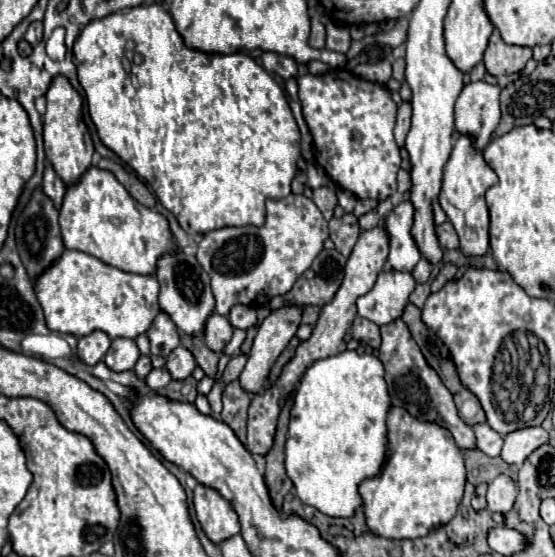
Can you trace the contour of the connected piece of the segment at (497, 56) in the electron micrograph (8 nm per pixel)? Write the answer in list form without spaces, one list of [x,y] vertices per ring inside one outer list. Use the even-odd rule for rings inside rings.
[[[494,30],[488,42],[488,48],[484,52],[484,64],[486,70],[500,78],[500,76],[510,76],[520,72],[526,62],[532,58],[532,50],[524,46],[510,46],[500,38],[500,32]]]

